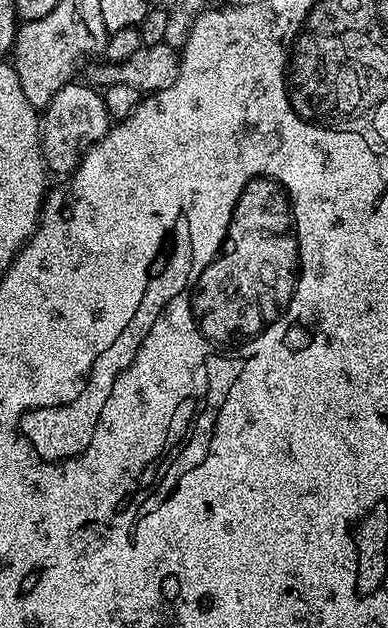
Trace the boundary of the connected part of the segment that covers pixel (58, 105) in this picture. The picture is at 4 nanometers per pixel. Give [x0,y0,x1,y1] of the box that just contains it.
[40,82,110,178]

